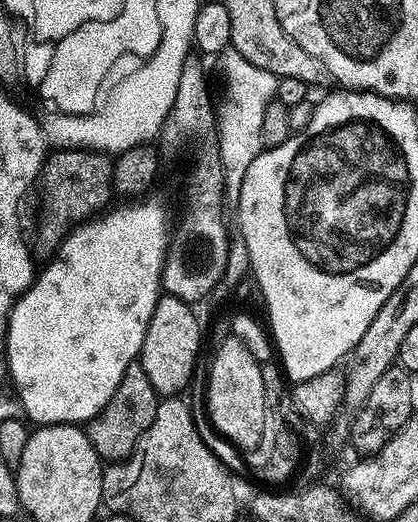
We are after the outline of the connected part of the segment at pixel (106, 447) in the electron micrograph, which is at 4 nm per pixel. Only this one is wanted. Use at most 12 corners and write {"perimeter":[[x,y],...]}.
{"perimeter":[[140,364],[86,432],[108,463],[128,457],[161,398]]}

